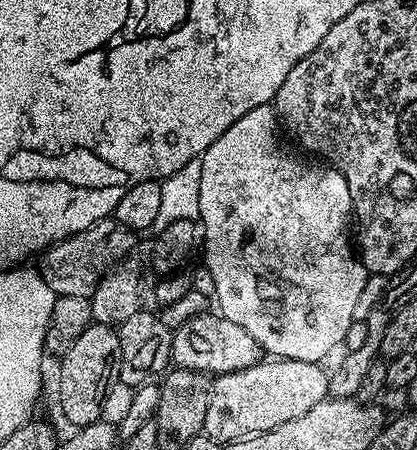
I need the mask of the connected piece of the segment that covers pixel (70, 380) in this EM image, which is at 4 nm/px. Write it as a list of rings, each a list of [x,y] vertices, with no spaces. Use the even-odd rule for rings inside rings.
[[[92,323],[61,355],[59,365],[59,409],[71,427],[91,425],[104,416],[107,388],[117,373],[119,335],[110,325]]]

